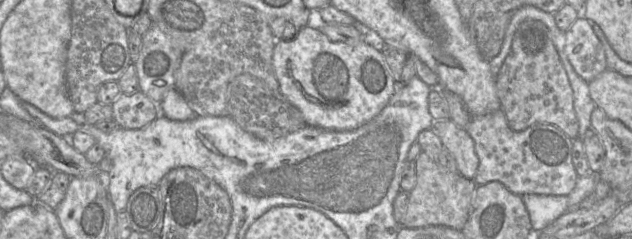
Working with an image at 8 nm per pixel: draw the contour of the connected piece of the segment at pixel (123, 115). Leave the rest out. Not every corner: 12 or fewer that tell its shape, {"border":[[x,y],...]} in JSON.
{"border":[[141,91],[121,93],[111,104],[120,128],[140,129],[157,118]]}

